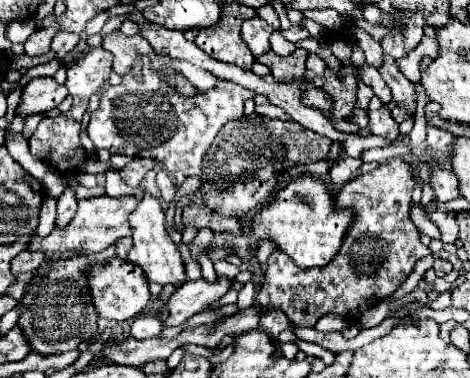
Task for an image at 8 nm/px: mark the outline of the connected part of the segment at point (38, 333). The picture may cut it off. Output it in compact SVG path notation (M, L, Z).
M114 247L94 255L82 255L68 261L52 261L46 263L34 277L34 281L26 287L24 299L20 301L20 327L24 329L24 337L28 339L34 353L40 355L60 355L72 349L78 349L82 341L90 341L96 337L98 313L90 299L90 289L86 285L84 271L90 263L106 263L114 257Z

